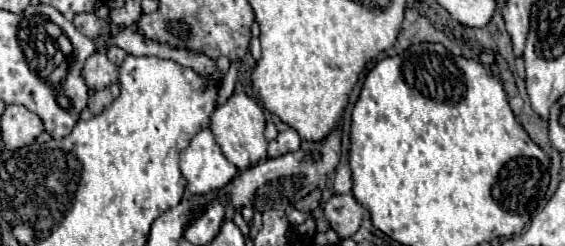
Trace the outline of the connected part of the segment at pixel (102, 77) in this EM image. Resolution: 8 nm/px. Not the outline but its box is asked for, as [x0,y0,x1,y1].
[82,52,118,90]

